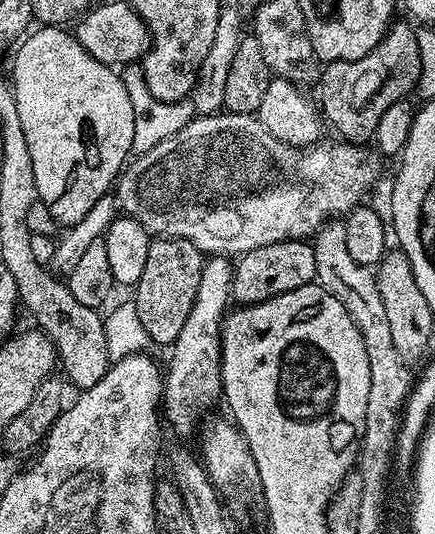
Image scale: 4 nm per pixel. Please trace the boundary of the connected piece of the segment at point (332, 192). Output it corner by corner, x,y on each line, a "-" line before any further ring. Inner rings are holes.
253,114
195,116
180,132
160,140
156,148
137,155
123,169
116,179
118,205
125,217
136,219
146,229
147,235
183,238
206,256
241,256
252,248
264,248
264,244
306,240
335,216
345,216
357,208
382,174
384,158
377,149
345,140
335,143
334,147
289,146
276,140

